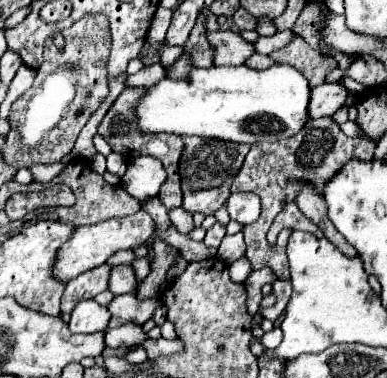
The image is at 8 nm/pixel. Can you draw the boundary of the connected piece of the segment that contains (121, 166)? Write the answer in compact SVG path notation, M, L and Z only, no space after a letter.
M112 152L108 156L108 172L122 176L124 170L126 170L126 158L122 154L118 154L118 152Z

